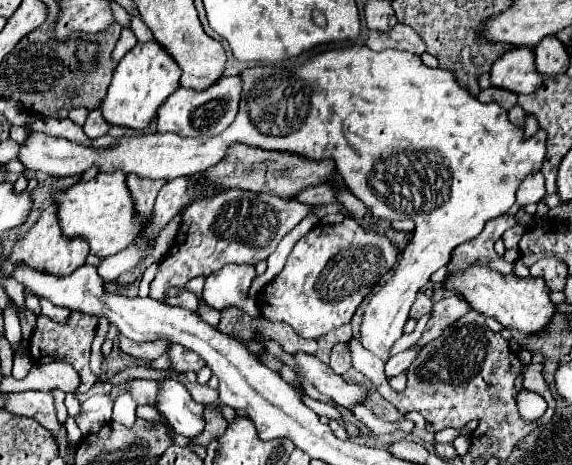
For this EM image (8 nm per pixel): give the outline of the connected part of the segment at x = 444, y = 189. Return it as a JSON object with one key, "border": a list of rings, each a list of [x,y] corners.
{"border":[[[365,45],[327,49],[309,57],[301,65],[261,65],[241,71],[239,77],[243,81],[239,113],[235,121],[217,137],[153,133],[123,137],[111,149],[91,149],[45,133],[29,133],[21,143],[19,161],[29,171],[43,171],[55,177],[77,175],[87,171],[91,165],[99,165],[101,171],[121,169],[123,173],[137,173],[147,179],[169,181],[181,175],[197,175],[207,171],[225,157],[227,147],[233,143],[261,147],[265,151],[289,151],[313,161],[333,159],[335,171],[341,175],[345,187],[357,199],[361,199],[377,219],[415,221],[413,241],[403,251],[393,277],[371,297],[361,319],[361,345],[379,359],[387,361],[389,349],[403,335],[409,309],[429,277],[449,261],[451,251],[457,245],[477,237],[489,219],[505,215],[515,203],[519,183],[529,173],[537,173],[541,169],[547,149],[545,131],[537,131],[537,135],[531,139],[523,139],[523,129],[509,123],[507,111],[497,103],[481,103],[459,87],[451,71],[439,67],[431,69],[423,65],[417,55],[397,49],[379,53]]]}

